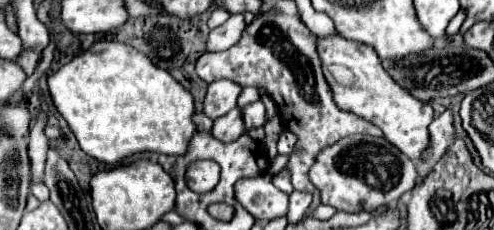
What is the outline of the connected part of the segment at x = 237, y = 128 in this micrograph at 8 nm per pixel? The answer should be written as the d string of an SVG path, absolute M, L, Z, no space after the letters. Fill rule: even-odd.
M235 107L235 111L229 111L227 115L219 117L211 129L215 139L223 139L223 143L231 143L231 139L239 139L239 135L243 135L243 131L245 131L245 127L241 121L239 107Z

